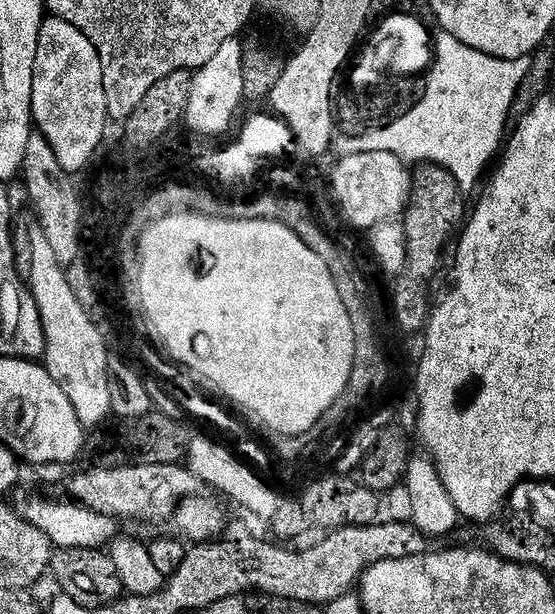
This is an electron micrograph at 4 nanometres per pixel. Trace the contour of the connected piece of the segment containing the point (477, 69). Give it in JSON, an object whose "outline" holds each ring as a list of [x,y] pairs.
{"outline":[[[438,35],[433,63],[424,81],[421,98],[413,109],[398,120],[362,136],[342,135],[339,148],[341,144],[344,155],[385,152],[390,158],[397,159],[398,156],[401,160],[410,160],[413,166],[437,164],[457,179],[462,193],[469,194],[484,174],[489,159],[496,154],[497,147],[499,152],[506,139],[511,102],[530,63],[527,56],[518,60],[491,58],[479,50],[471,50],[471,46],[463,46],[459,38]]]}

